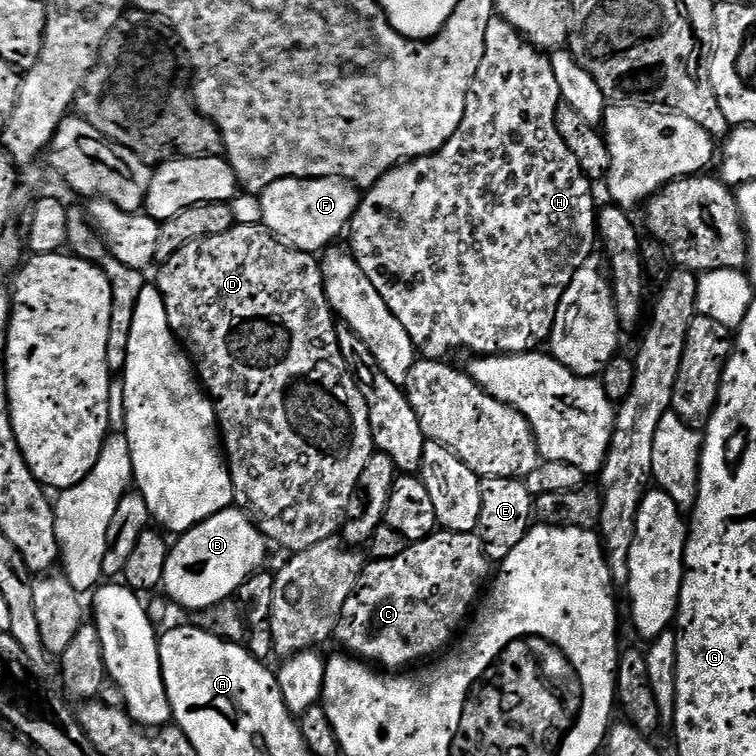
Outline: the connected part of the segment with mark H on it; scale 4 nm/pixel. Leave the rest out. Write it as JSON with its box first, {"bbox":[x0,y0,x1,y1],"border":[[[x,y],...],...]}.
{"bbox":[350,18,598,359],"border":[[[493,18],[486,30],[486,50],[482,50],[482,63],[478,66],[478,74],[474,74],[470,95],[466,98],[466,114],[458,130],[454,130],[454,138],[428,156],[420,156],[390,169],[363,193],[350,225],[351,254],[358,266],[362,266],[366,278],[370,278],[374,290],[382,294],[382,302],[390,306],[390,314],[402,322],[406,334],[410,334],[412,345],[423,359],[447,357],[447,352],[455,348],[469,348],[476,356],[513,356],[516,352],[539,349],[552,334],[556,311],[562,302],[562,294],[566,294],[566,286],[570,286],[582,262],[589,260],[597,251],[598,203],[592,197],[594,184],[580,169],[574,154],[570,154],[570,146],[562,142],[562,134],[558,134],[556,111],[561,102],[558,78],[554,78],[551,59],[541,49],[529,44],[517,28],[510,26],[510,22]]]}

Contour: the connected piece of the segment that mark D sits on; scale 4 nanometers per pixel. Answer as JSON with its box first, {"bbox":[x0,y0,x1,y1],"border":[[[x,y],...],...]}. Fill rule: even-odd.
{"bbox":[154,223,374,554],"border":[[[235,223],[230,230],[226,230],[226,234],[214,234],[214,238],[198,238],[182,246],[178,254],[163,261],[159,268],[160,273],[154,277],[154,283],[162,294],[162,302],[166,302],[166,318],[170,322],[170,330],[188,353],[204,391],[208,393],[208,399],[216,408],[216,422],[220,430],[222,451],[228,462],[228,473],[237,497],[241,501],[244,499],[243,507],[255,517],[256,529],[263,534],[269,545],[276,547],[277,544],[278,547],[285,548],[285,553],[288,554],[310,550],[310,546],[318,546],[318,542],[333,539],[345,523],[344,515],[347,514],[352,499],[357,499],[359,478],[374,449],[366,398],[362,398],[352,371],[346,366],[338,346],[338,320],[326,298],[320,260],[313,253],[283,244],[263,223]]]}

